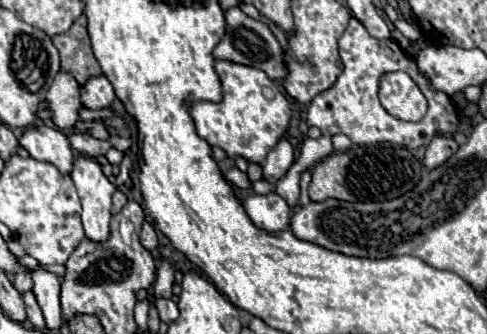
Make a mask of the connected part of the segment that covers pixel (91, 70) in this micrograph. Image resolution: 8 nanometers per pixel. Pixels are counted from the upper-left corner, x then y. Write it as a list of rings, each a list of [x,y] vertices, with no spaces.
[[[80,16],[68,32],[54,36],[52,42],[60,52],[62,72],[72,74],[80,84],[84,84],[90,76],[100,74],[100,66],[92,54],[88,32],[86,32],[86,18]]]

